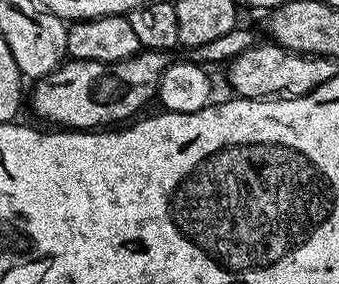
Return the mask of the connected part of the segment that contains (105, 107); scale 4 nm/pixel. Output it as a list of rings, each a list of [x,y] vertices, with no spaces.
[[[142,50],[124,62],[66,60],[57,70],[33,83],[28,106],[44,121],[55,122],[58,128],[94,132],[111,124],[122,124],[133,119],[137,110],[155,101],[158,85],[171,61],[171,55],[160,50]]]

